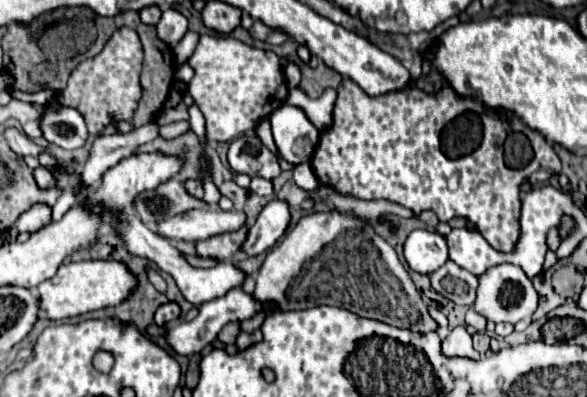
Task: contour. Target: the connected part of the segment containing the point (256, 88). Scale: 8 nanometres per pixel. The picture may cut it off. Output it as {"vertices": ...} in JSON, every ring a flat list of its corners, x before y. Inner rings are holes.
{"vertices":[[200,36,196,52,188,60,194,68,194,78,188,84,190,96,206,118,208,140,228,142,238,134,254,130,258,120,272,114,286,102,288,88,284,74,280,72,280,58,274,52,250,48,230,36],[282,82,282,86,280,86]]}

